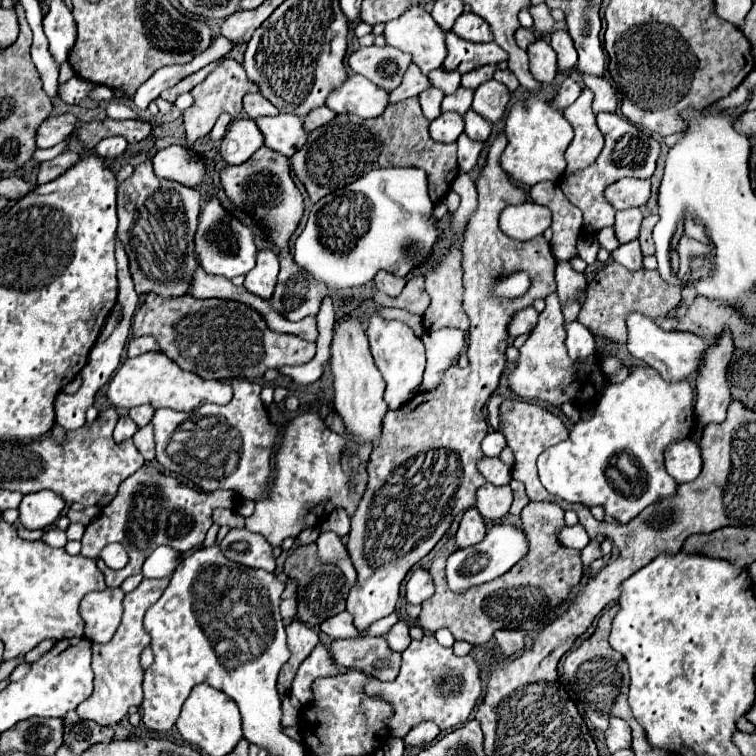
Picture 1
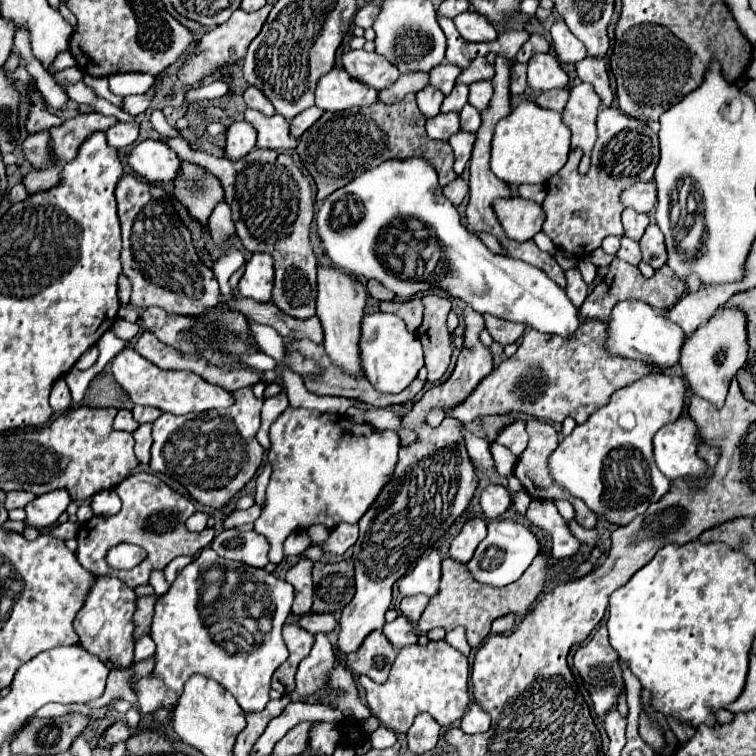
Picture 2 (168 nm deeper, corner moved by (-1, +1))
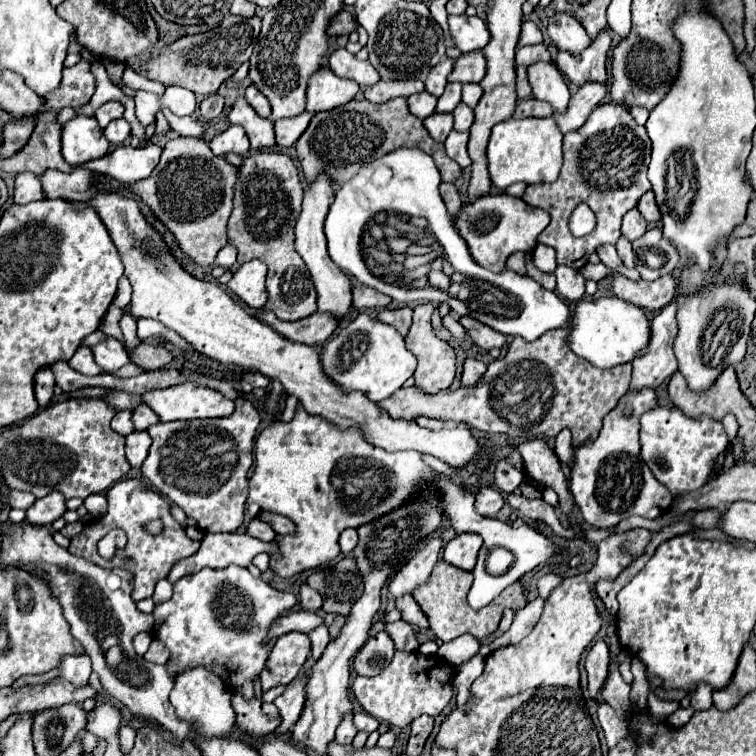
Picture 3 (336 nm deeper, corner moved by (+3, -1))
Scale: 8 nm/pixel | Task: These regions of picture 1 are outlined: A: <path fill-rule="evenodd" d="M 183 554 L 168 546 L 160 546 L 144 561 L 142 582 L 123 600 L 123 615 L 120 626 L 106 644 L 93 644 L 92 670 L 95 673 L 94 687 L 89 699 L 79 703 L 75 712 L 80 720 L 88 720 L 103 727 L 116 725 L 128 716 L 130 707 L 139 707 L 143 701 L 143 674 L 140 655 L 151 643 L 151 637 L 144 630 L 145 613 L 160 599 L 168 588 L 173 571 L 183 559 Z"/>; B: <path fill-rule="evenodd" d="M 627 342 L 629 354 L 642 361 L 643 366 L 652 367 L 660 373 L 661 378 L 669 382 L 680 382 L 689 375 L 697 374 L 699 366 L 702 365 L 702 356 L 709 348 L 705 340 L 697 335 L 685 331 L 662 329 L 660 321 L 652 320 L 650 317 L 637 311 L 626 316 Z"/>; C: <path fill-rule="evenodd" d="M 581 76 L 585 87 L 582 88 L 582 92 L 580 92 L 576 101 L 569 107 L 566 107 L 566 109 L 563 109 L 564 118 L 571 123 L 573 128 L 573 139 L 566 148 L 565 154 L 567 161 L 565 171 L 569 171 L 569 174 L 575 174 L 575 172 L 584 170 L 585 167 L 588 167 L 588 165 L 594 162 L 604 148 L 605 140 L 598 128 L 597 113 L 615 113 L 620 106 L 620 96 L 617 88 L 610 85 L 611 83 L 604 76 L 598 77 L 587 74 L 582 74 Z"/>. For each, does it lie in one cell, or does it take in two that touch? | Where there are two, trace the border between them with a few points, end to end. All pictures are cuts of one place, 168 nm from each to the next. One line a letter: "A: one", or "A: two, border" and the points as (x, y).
A: two, border (172, 574), (169, 573), (162, 578), (144, 578)
B: one
C: two, border (585, 86), (591, 91), (592, 110), (596, 114)

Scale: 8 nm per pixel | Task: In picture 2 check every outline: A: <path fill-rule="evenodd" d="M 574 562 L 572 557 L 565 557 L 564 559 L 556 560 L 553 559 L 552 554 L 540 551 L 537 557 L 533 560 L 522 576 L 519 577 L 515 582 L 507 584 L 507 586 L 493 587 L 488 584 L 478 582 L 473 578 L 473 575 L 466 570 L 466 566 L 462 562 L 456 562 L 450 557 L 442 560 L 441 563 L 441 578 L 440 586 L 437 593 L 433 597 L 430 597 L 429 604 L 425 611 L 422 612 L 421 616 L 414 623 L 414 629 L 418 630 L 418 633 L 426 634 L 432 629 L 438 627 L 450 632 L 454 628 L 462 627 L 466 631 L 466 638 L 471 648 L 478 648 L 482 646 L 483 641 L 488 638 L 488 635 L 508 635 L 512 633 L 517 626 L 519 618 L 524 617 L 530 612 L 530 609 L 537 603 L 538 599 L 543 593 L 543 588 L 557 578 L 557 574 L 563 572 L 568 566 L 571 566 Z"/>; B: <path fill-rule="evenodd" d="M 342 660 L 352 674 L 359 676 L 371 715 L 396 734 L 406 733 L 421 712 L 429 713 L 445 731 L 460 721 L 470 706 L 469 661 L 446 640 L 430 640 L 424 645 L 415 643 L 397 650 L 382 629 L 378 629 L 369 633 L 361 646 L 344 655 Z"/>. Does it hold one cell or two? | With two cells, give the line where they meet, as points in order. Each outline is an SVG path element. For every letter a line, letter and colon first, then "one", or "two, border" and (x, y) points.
A: two, border (518, 618), (512, 613), (498, 617), (490, 625), (490, 634)
B: two, border (398, 650), (385, 681), (377, 683), (368, 675), (361, 674), (359, 676)

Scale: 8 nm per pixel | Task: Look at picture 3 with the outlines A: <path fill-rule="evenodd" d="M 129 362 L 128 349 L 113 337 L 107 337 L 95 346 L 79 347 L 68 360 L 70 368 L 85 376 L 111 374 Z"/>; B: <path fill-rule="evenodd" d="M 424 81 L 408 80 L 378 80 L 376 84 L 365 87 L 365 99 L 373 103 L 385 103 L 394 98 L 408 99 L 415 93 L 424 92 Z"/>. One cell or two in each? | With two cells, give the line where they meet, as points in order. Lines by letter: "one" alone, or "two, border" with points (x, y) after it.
A: two, border (90, 347), (94, 361), (106, 372)
B: one

